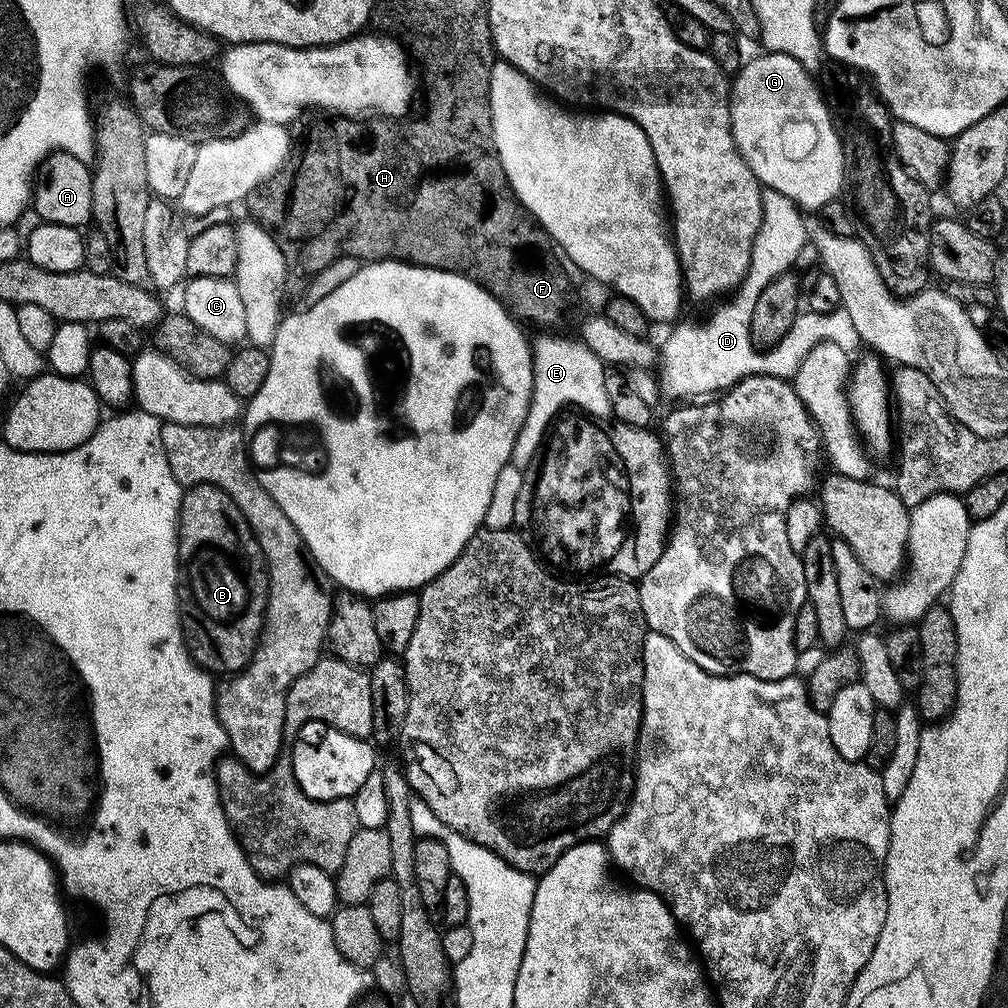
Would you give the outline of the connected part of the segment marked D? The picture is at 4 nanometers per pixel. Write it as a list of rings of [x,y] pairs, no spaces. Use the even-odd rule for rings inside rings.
[[[771,190],[764,192],[762,226],[758,226],[758,234],[754,238],[750,266],[744,281],[731,293],[730,299],[724,302],[729,304],[722,305],[705,324],[677,323],[668,341],[659,345],[658,364],[664,367],[662,392],[665,397],[708,398],[723,393],[747,376],[793,379],[806,355],[822,341],[834,342],[849,354],[855,353],[858,346],[861,347],[858,330],[842,306],[830,312],[804,310],[797,313],[787,334],[772,347],[761,350],[752,339],[752,315],[758,303],[758,294],[762,294],[762,290],[766,290],[766,286],[774,282],[778,274],[793,267],[803,244],[809,241],[808,225],[805,217],[800,216],[803,216],[801,209],[797,208],[793,200],[786,198],[786,194]]]

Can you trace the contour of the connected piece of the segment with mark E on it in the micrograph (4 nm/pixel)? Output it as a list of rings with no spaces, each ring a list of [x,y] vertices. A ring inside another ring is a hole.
[[[552,334],[540,335],[544,336],[531,341],[534,386],[532,387],[530,410],[526,414],[526,422],[522,422],[522,430],[518,430],[516,435],[510,461],[514,466],[525,470],[531,469],[532,459],[534,459],[533,464],[537,459],[550,425],[564,410],[560,408],[573,404],[576,407],[573,409],[583,410],[592,418],[608,418],[612,414],[610,398],[606,398],[604,361],[599,360],[579,339],[571,340],[568,336],[548,336]],[[580,408],[585,408],[585,410]]]

